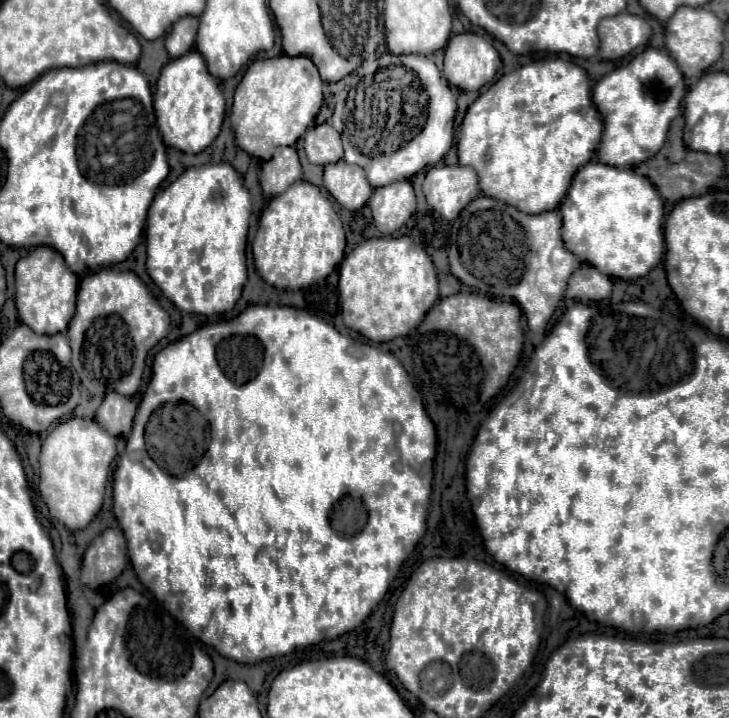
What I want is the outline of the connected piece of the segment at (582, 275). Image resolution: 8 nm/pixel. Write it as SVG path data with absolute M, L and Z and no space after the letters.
M583 263L575 275L571 275L565 295L579 301L607 299L607 295L611 295L611 279L597 271L593 265Z

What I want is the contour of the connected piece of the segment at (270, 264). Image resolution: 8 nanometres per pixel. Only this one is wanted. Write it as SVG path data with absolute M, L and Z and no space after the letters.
M309 181L293 183L263 209L253 239L253 257L259 275L277 289L305 289L323 281L343 259L345 231L333 203Z

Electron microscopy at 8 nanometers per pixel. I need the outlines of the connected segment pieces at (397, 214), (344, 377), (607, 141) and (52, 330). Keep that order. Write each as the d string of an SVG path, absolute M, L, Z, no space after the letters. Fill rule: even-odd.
M409 181L389 183L373 191L369 199L375 227L383 233L395 233L415 211L415 193Z
M249 305L245 311L241 311L237 317L220 321L217 323L205 324L199 327L197 331L193 331L191 335L167 345L165 349L161 349L155 359L153 359L153 377L151 377L151 383L141 399L141 405L137 409L133 421L133 431L127 439L127 449L125 453L119 457L119 463L117 463L117 469L115 469L115 481L113 481L113 513L115 517L119 519L119 525L125 533L125 539L127 539L127 551L129 551L129 559L131 559L131 565L135 569L135 573L139 575L141 583L157 597L157 601L161 601L165 605L165 609L171 613L171 615L177 615L177 621L183 623L187 627L187 631L191 631L199 641L203 641L205 645L211 645L219 655L223 657L229 657L237 663L259 663L263 659L269 659L269 657L281 657L281 655L287 655L291 651L295 651L297 647L309 647L309 645L315 645L315 643L321 643L323 639L337 639L341 637L343 633L349 633L353 629L357 629L367 617L369 613L373 611L373 607L377 607L377 603L385 597L391 581L395 579L395 575L399 573L399 567L401 563L411 555L411 551L415 549L415 545L419 543L419 539L425 535L425 519L427 519L427 509L429 509L429 497L431 497L432 481L433 481L433 465L436 455L437 435L434 424L431 423L429 415L425 413L423 409L423 401L419 399L419 393L415 391L413 383L411 383L411 377L409 373L405 371L405 367L393 357L390 351L381 349L380 346L370 343L361 343L351 339L349 336L341 335L337 329L325 319L303 309L295 309L295 307L267 307L267 305ZM167 401L187 401L191 403L197 411L201 411L201 415L207 419L209 423L209 431L211 431L211 445L207 449L207 453L203 455L201 463L187 471L183 477L173 477L165 471L161 471L155 461L149 457L147 451L145 451L145 441L143 441L143 429L145 429L145 423L149 419L149 415L163 403ZM343 493L357 493L357 497L365 503L367 507L367 523L363 529L359 531L353 531L351 535L345 535L345 533L339 533L337 529L333 529L333 523L331 523L331 509L333 505L343 497Z
M647 47L631 63L605 75L593 87L593 103L605 121L599 161L613 167L633 167L653 157L665 143L669 123L681 113L683 95L683 75L665 49Z
M41 245L35 247L27 257L19 259L15 265L15 303L19 311L19 319L27 323L37 335L55 335L65 333L75 313L75 295L77 295L79 279L65 265L61 253L55 249Z

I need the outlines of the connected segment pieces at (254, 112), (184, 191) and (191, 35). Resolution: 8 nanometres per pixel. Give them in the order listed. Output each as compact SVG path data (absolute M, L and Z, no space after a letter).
M279 55L275 59L253 61L241 83L235 89L233 109L231 109L231 129L235 133L235 143L245 153L271 159L275 147L295 145L295 141L313 123L315 115L323 105L323 79L317 67L307 57Z
M229 163L189 167L169 187L157 191L147 217L147 273L161 293L181 311L217 315L231 311L247 281L245 247L251 215L251 197L241 175Z
M187 15L187 17L179 19L179 21L171 27L169 35L165 37L165 49L167 49L167 53L169 53L171 57L185 55L187 51L193 49L197 25L199 25L199 17Z

